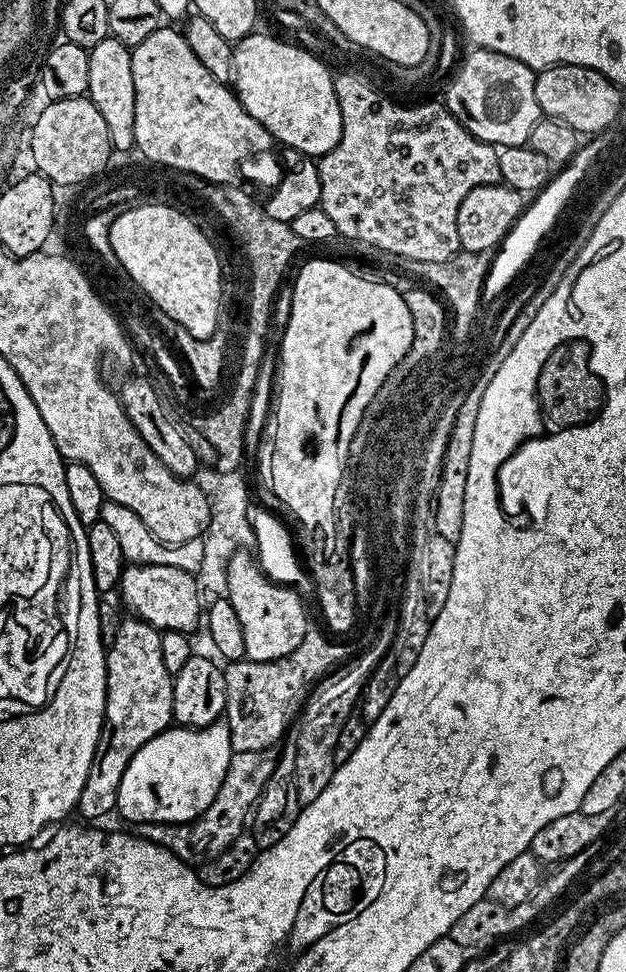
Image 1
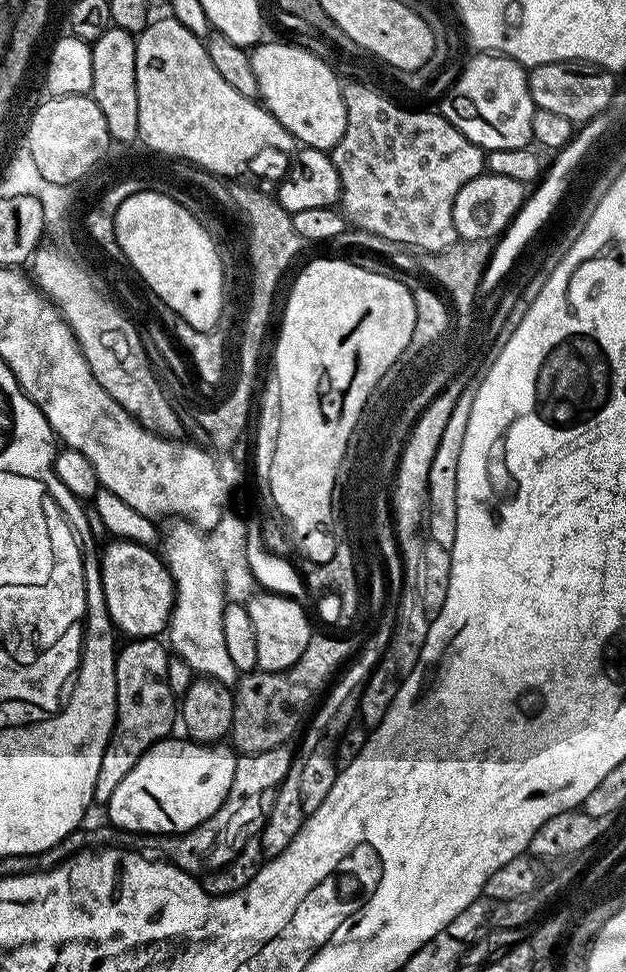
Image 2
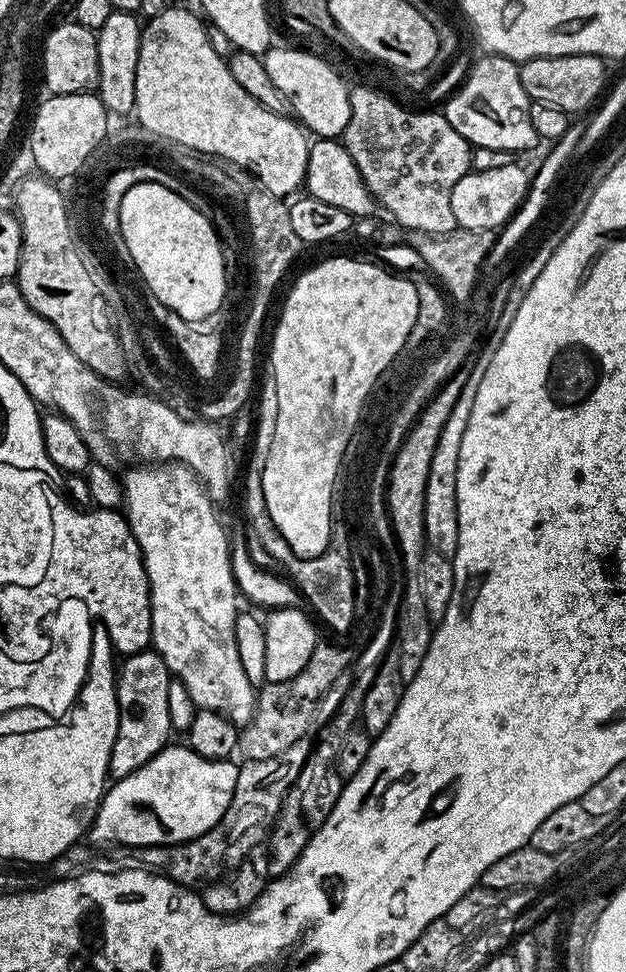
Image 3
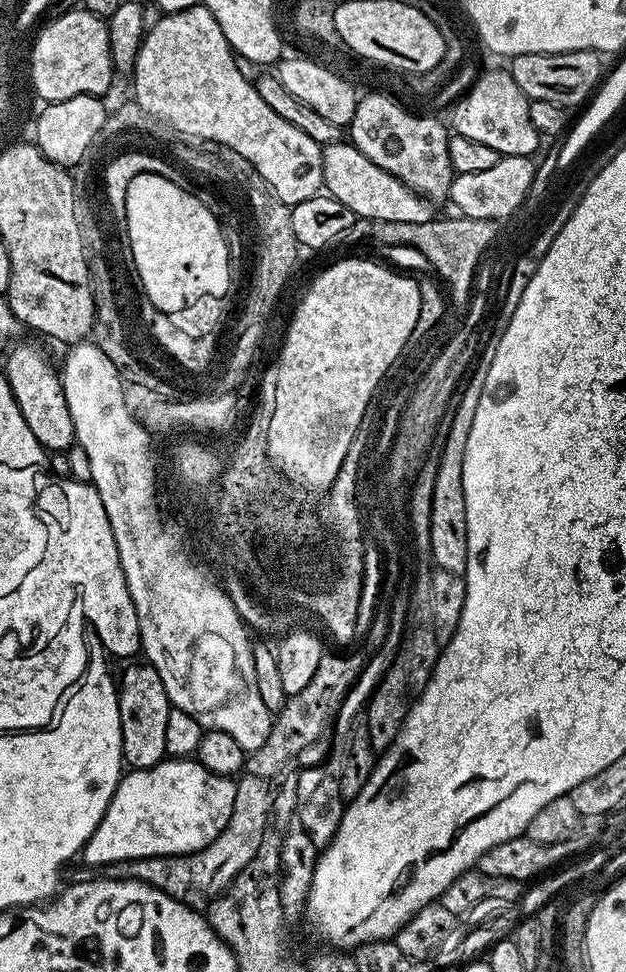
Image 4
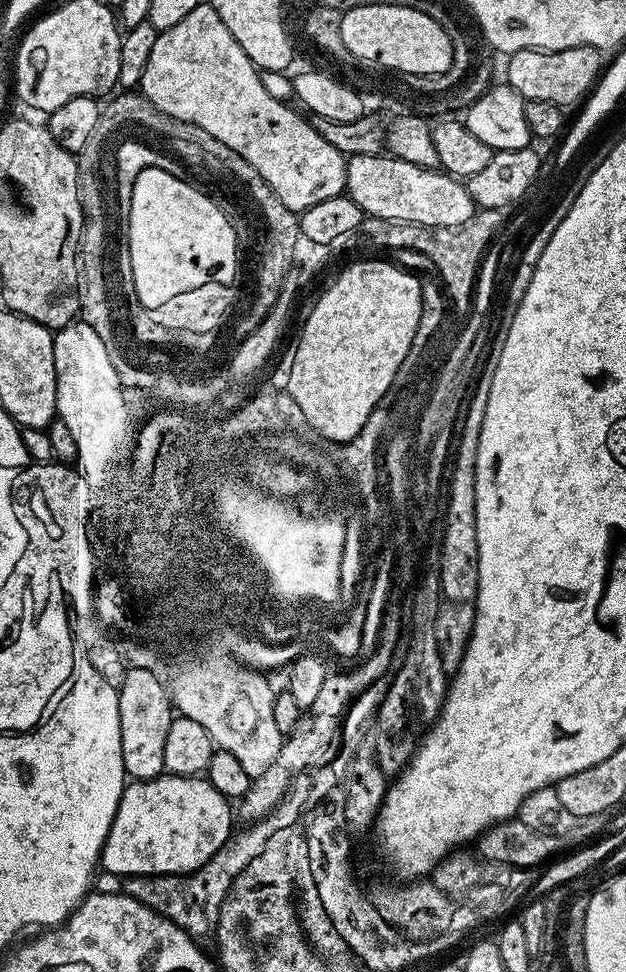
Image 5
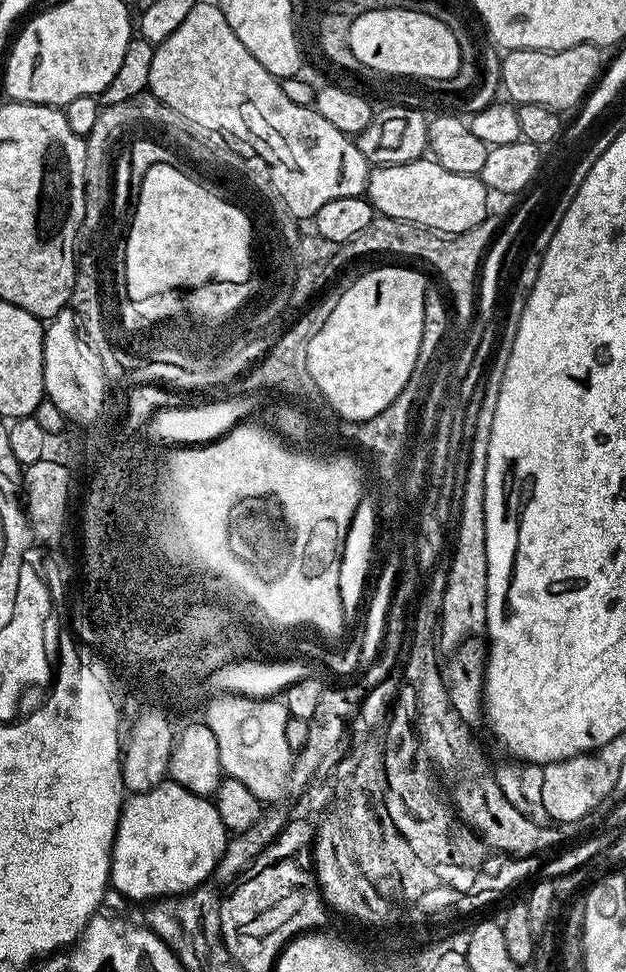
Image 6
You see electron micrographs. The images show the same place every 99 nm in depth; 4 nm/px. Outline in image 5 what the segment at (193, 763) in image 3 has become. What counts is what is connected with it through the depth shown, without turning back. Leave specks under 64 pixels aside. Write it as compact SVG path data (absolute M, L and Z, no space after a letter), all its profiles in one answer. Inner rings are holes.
M165 774L156 776L153 780L132 780L125 783L124 793L118 802L118 810L114 822L108 831L108 837L104 843L104 849L100 852L99 867L105 873L116 875L118 877L126 876L182 876L185 872L193 872L198 870L198 866L202 866L206 862L210 862L210 858L214 858L214 854L218 854L218 850L223 846L228 837L233 835L232 816L234 820L234 808L231 808L229 797L223 796L218 790L214 790L214 786L208 779L200 776L173 776Z

